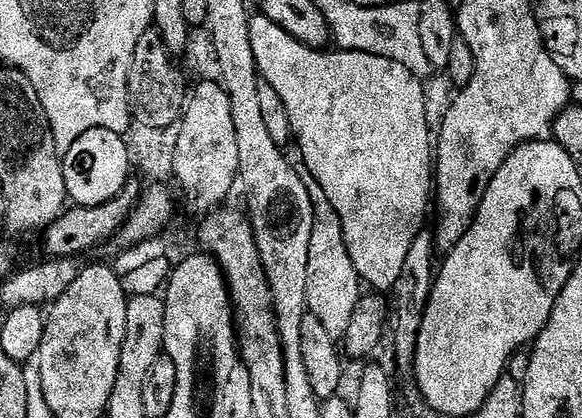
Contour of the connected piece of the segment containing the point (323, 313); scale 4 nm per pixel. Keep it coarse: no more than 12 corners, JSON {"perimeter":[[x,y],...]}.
{"perimeter":[[313,195],[309,314],[344,336],[363,280],[327,197]]}

